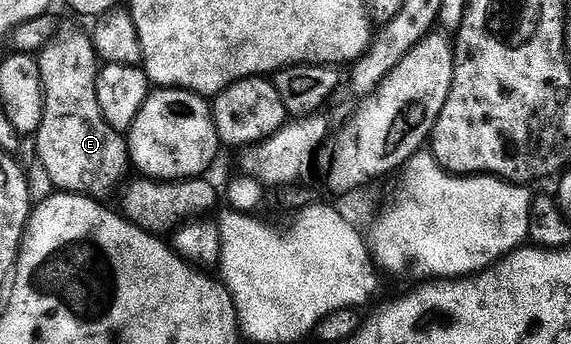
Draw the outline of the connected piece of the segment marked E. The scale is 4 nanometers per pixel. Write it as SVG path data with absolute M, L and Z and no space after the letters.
M64 24L51 33L48 45L38 52L40 81L44 87L44 117L39 132L35 133L36 156L38 164L46 173L56 190L75 192L77 194L96 194L107 180L114 180L129 171L130 157L125 137L108 125L98 106L96 94L96 78L98 75L98 57L92 37L87 31L75 28L72 24Z

